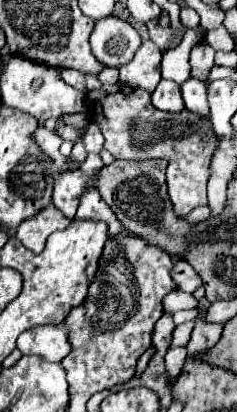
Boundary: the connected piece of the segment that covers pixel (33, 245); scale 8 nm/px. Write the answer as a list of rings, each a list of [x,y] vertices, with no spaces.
[[[48,204],[38,214],[34,214],[32,218],[26,218],[18,226],[16,238],[28,250],[40,254],[46,246],[46,238],[56,230],[64,230],[68,224],[70,224],[70,220],[64,214],[60,214],[60,210],[56,210],[52,204]]]

